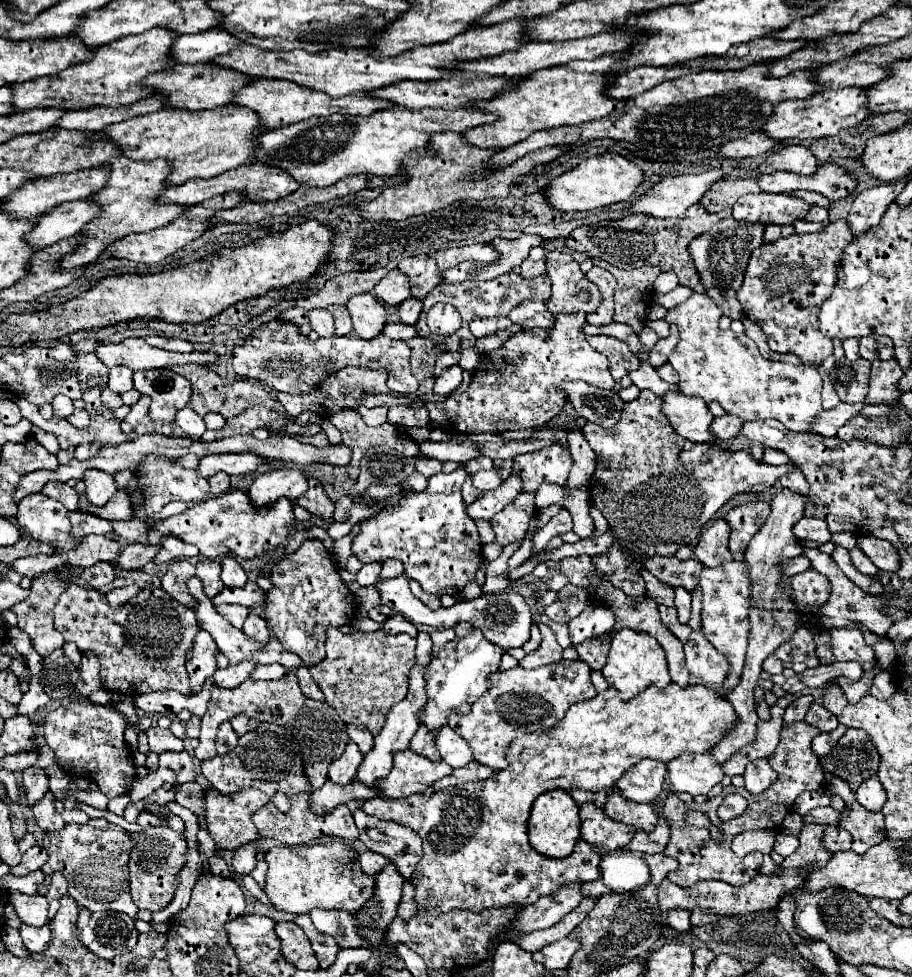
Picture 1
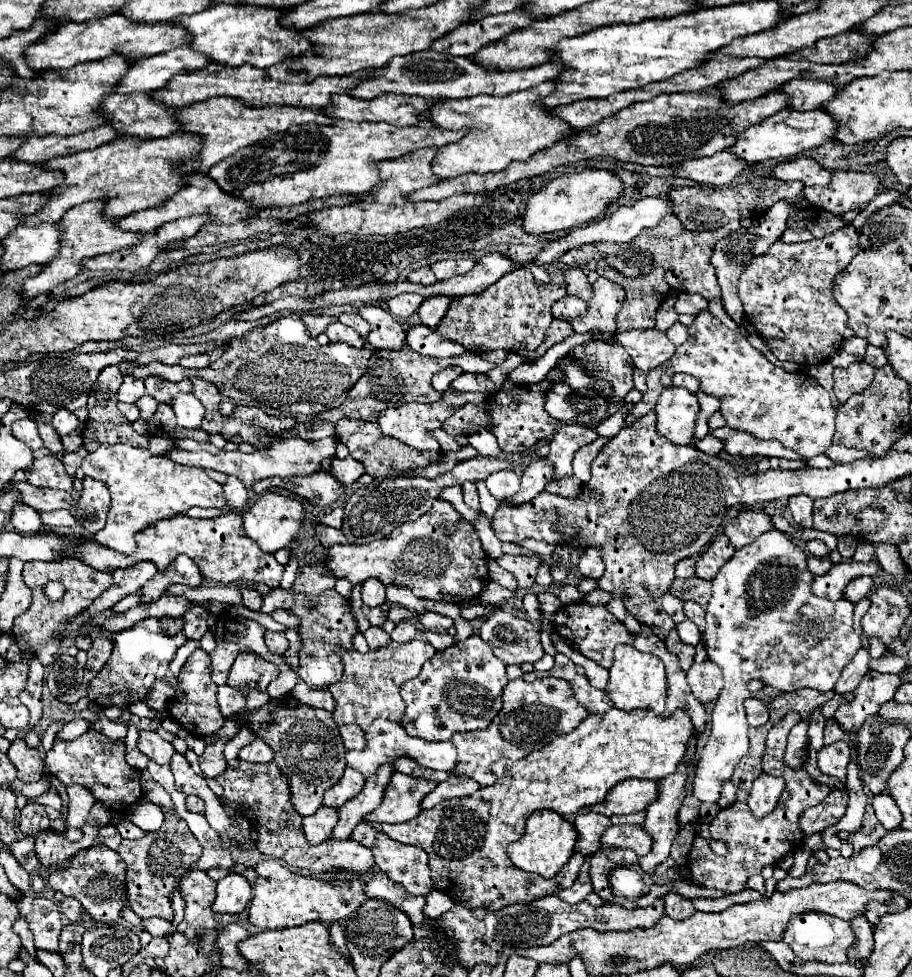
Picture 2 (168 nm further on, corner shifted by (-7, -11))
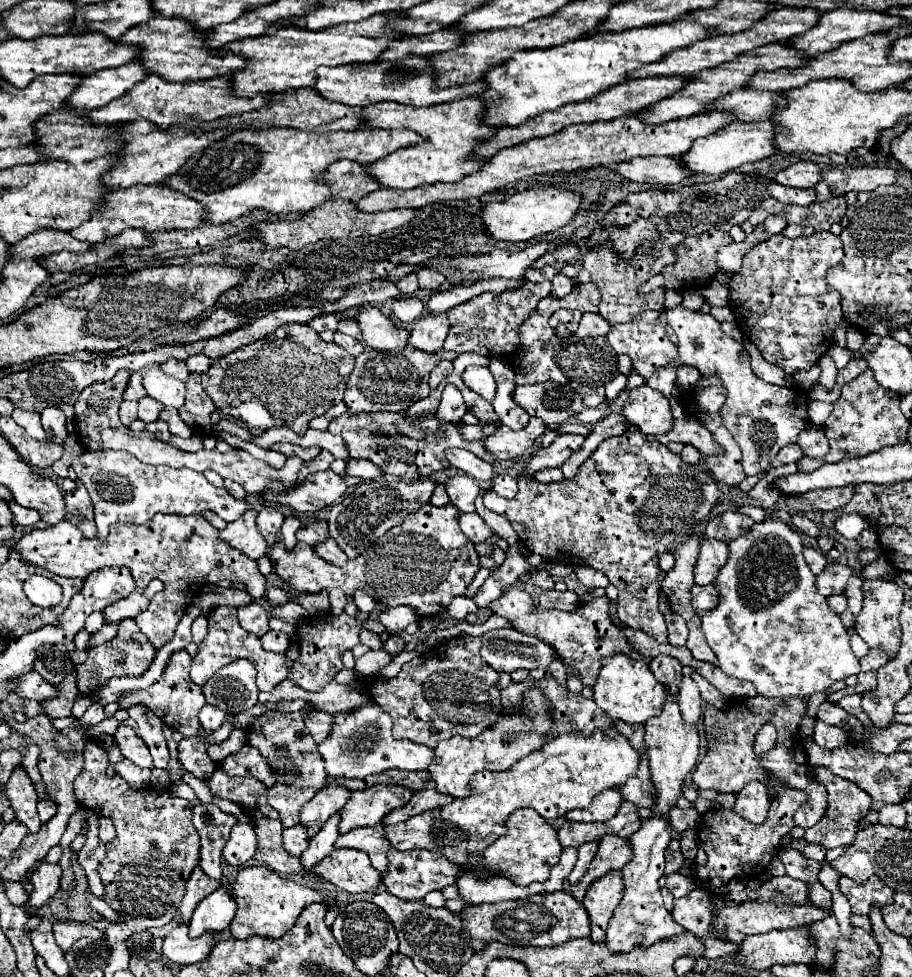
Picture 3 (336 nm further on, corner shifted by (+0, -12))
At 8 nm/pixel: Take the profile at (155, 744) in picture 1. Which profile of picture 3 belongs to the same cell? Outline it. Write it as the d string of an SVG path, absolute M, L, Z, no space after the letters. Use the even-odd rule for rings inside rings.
M120 726L114 734L114 740L118 742L124 758L132 760L134 764L138 764L140 768L152 768L152 756L148 752L148 746L144 744L144 740L140 740L140 736L134 734L134 730L130 726Z

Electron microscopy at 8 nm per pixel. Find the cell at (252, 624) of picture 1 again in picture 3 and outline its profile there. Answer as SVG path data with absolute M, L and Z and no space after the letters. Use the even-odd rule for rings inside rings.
M266 632L260 640L268 652L278 652L278 654L284 654L290 644L288 636L284 632Z

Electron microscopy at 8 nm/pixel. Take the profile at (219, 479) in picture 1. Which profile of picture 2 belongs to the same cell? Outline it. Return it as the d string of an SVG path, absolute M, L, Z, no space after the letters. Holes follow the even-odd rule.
M227 477L227 483L223 485L225 489L225 497L227 497L227 505L231 509L243 509L249 501L249 495L247 495L247 489L243 487L243 483L235 477Z

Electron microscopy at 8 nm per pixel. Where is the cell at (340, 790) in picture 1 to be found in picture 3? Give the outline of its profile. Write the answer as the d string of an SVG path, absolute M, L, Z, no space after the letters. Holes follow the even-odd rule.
M304 824L286 828L282 836L284 836L284 848L294 856L300 856L308 848L310 838L308 838L308 828Z

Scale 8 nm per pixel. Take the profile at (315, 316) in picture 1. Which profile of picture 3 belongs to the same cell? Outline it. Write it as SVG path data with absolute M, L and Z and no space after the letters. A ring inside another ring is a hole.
M334 332L334 342L338 344L338 346L342 346L348 354L352 354L354 358L356 356L360 356L362 352L364 352L364 346L362 346L362 342L358 342L356 338L352 338L352 336L346 336L346 334L342 334L342 332Z

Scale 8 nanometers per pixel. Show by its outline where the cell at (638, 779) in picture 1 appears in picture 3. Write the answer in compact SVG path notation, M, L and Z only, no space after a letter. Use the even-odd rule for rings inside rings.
M610 788L608 792L602 792L600 796L596 796L596 800L592 800L592 804L588 808L570 810L566 820L572 820L572 822L610 820L612 816L616 816L616 812L618 812L622 802L624 802L624 796L620 794L620 790L618 788Z

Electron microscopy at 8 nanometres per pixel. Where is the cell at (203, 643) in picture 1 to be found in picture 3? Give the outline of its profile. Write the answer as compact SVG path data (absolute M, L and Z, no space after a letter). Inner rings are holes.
M186 650L174 652L172 658L168 660L168 666L166 666L162 678L160 678L158 682L154 682L148 690L136 690L136 692L126 694L126 696L120 700L120 708L128 708L128 706L132 706L132 704L144 704L144 706L152 708L154 714L160 716L160 720L162 720L166 726L178 730L182 736L186 736L186 738L188 738L188 736L198 736L198 734L200 734L200 728L202 728L202 724L200 724L200 720L198 720L198 712L200 712L200 708L206 704L206 698L204 698L204 694L202 694L202 688L196 686L196 684L190 680L190 676L188 676L190 664L192 664L192 658L190 658L190 654L188 654Z

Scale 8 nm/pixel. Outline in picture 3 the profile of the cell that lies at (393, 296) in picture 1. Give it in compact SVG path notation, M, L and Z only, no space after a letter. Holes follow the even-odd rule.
M404 296L404 298L396 298L392 302L392 312L400 322L414 322L416 318L422 316L422 300L416 296Z

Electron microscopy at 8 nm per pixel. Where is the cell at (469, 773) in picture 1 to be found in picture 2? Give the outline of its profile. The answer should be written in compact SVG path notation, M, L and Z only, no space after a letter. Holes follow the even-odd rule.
M449 775L447 781L439 783L429 795L425 795L421 809L431 809L437 803L445 801L445 799L453 799L453 797L467 797L471 793L475 793L479 789L479 783L467 779L467 777L457 777L457 775Z

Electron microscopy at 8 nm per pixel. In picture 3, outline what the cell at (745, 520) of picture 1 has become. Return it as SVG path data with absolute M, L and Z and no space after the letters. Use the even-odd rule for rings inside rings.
M726 512L708 522L706 536L722 540L722 542L732 542L732 540L744 536L752 528L752 524L754 524L754 520L750 516L744 516L740 512Z

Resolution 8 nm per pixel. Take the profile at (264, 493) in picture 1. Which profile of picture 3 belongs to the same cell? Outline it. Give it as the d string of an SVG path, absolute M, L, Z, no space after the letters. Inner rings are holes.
M252 508L244 512L244 516L240 516L238 520L230 522L224 530L220 530L220 538L224 542L232 544L232 548L240 548L252 560L258 560L268 552L268 542L258 532L256 516L258 516L258 510Z

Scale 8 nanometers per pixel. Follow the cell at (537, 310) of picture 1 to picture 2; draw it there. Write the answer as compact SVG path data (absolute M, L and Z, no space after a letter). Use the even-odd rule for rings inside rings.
M553 319L551 327L547 329L547 335L545 335L543 345L541 345L539 349L535 349L535 351L521 349L519 353L521 353L521 355L525 355L525 357L535 357L535 359L539 359L539 357L543 357L543 353L545 353L549 347L553 347L555 343L561 343L565 337L569 337L569 335L573 335L573 333L575 333L575 331L573 331L573 327L571 327L567 321Z

